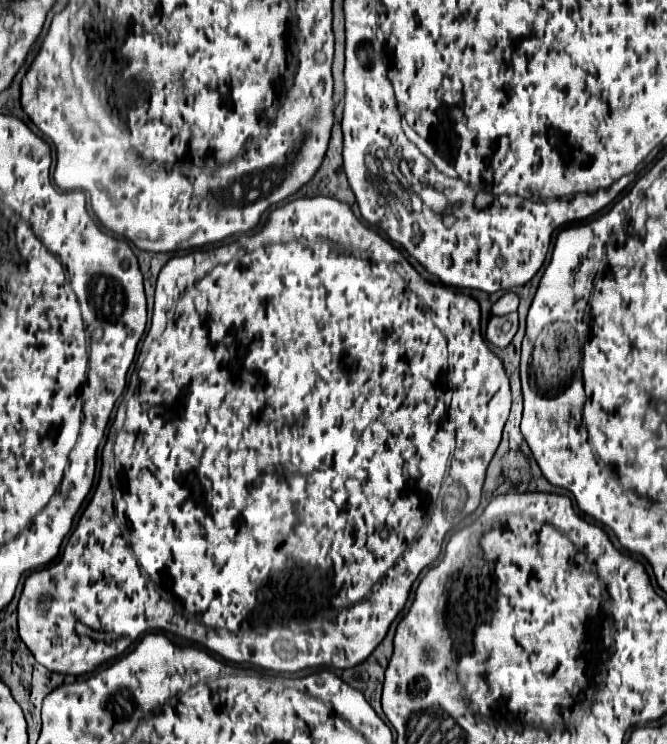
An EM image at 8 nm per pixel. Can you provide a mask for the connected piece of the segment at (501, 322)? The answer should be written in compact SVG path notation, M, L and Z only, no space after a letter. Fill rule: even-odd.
M516 312L506 314L506 316L492 316L488 322L488 328L486 328L486 338L498 348L506 348L512 342L516 330L518 330Z

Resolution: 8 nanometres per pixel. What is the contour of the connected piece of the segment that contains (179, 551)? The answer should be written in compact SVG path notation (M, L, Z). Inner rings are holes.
M314 196L314 198L298 198L298 200L292 200L276 210L272 210L266 226L258 234L240 236L236 242L222 244L222 246L214 248L212 252L210 250L196 250L186 256L174 256L164 264L164 268L160 270L158 280L156 280L152 326L150 326L150 332L146 334L146 340L141 346L135 371L130 378L123 399L118 406L114 423L110 427L111 431L108 432L108 439L106 439L102 451L103 463L100 480L86 510L82 512L78 524L74 528L74 532L68 538L68 544L66 544L66 550L64 550L60 562L56 566L38 570L36 574L32 572L24 584L24 590L22 590L22 596L18 602L18 632L20 632L22 642L34 654L36 662L40 662L48 670L60 672L60 674L80 676L80 674L94 672L104 662L118 658L140 636L144 636L146 632L152 632L152 630L160 630L160 632L184 638L190 644L202 646L202 648L222 656L224 660L238 662L238 664L248 662L248 664L256 664L266 670L274 670L274 672L294 674L294 672L300 672L306 668L320 668L320 666L354 668L356 664L364 662L374 652L374 648L384 640L392 620L404 608L408 594L410 594L410 588L412 588L414 580L418 578L420 570L424 566L428 566L438 556L446 532L452 530L464 516L472 514L478 508L488 462L500 444L502 428L504 428L508 414L510 414L512 392L510 392L510 380L508 380L508 374L506 374L502 360L488 348L488 344L482 338L480 306L470 294L464 292L464 296L462 296L460 290L456 290L456 288L446 288L444 284L430 282L430 280L422 278L416 272L416 268L404 258L404 254L398 248L394 248L388 240L384 240L378 232L364 226L354 216L354 212L348 204L338 202L334 198L328 198L328 196ZM452 368L456 374L456 386L452 384L452 376L450 376ZM376 582L378 582L378 594L370 594L370 590L374 588ZM78 622L82 622L88 630L76 630Z

